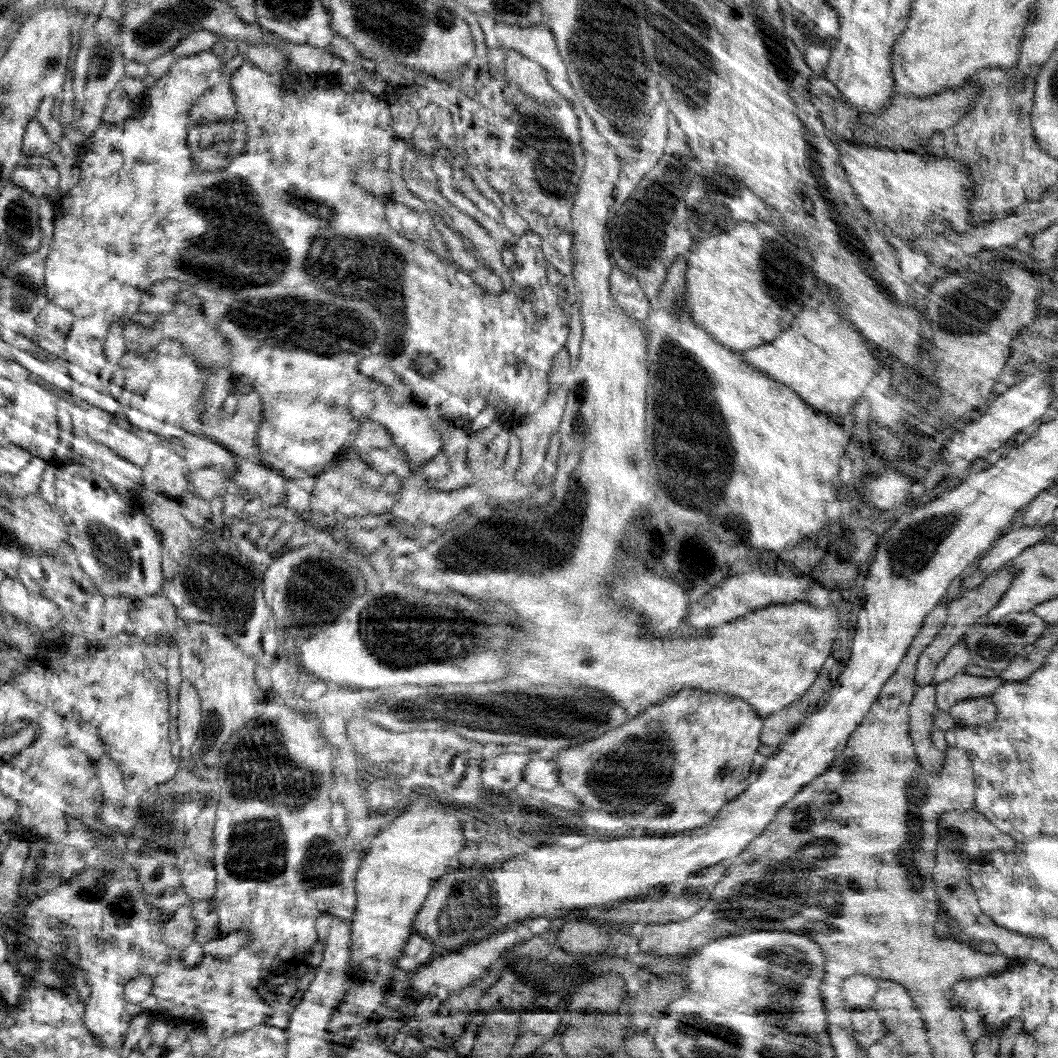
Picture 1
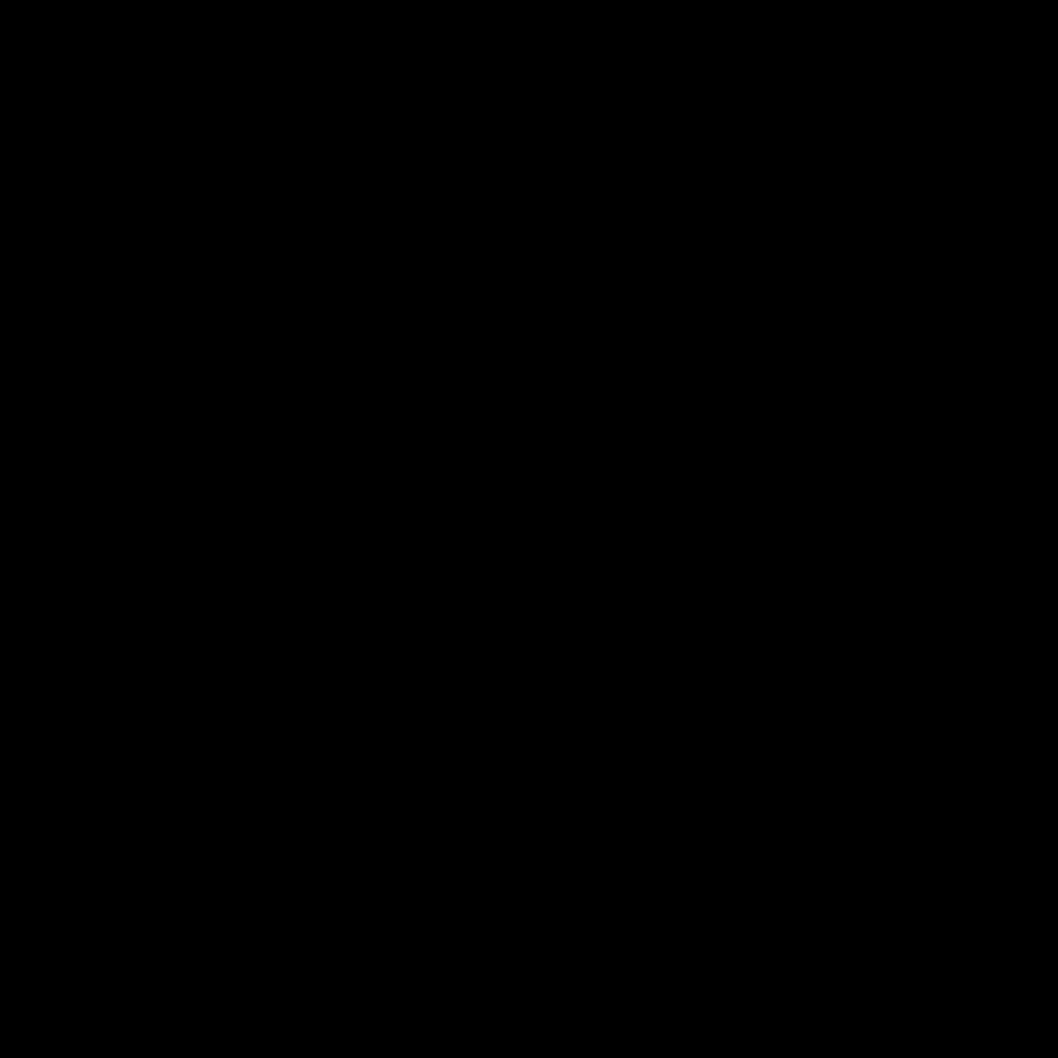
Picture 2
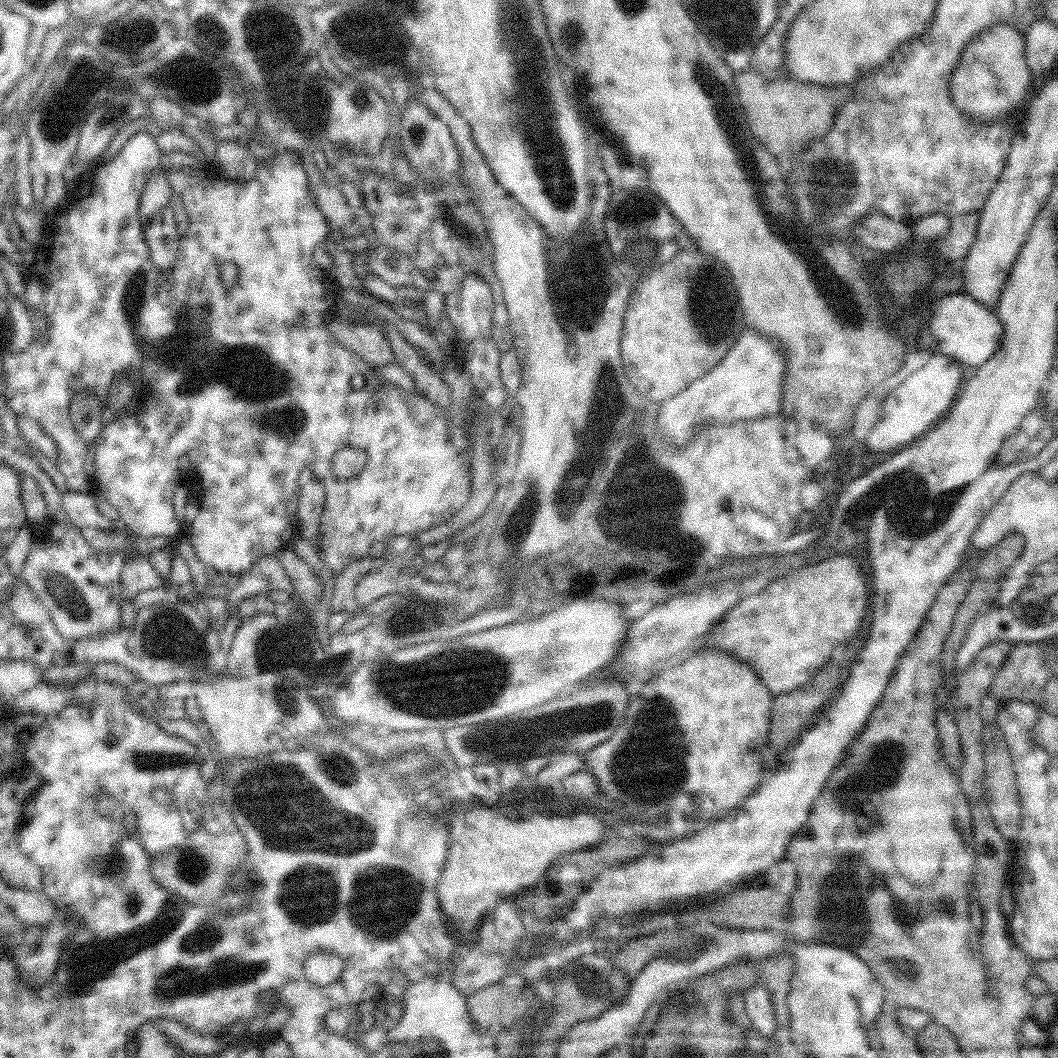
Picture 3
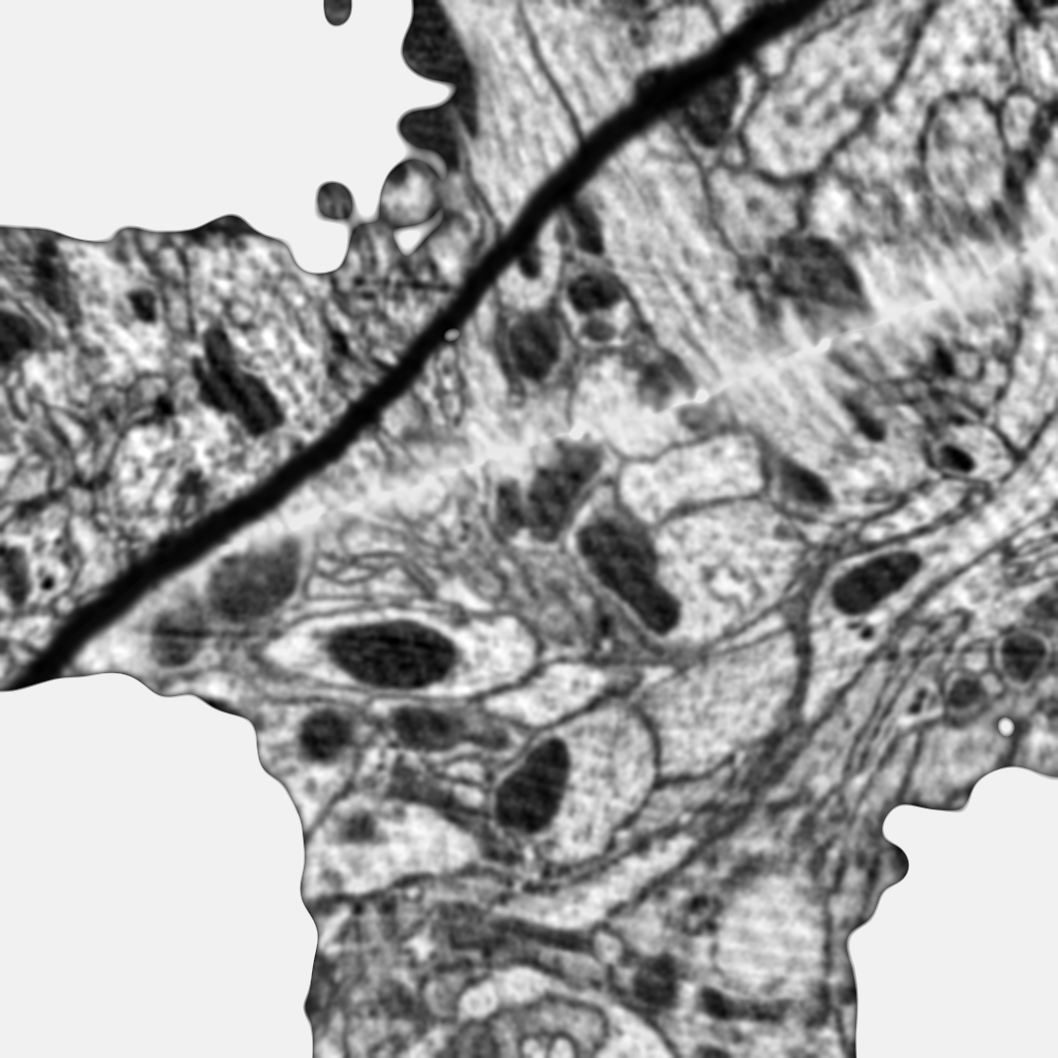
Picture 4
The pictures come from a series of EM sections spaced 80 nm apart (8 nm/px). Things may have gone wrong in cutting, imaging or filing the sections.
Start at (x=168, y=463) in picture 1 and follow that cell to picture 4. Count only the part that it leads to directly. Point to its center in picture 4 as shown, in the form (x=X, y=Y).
(x=31, y=570)

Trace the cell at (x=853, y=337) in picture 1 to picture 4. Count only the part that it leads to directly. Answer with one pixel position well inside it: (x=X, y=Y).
(x=727, y=470)

